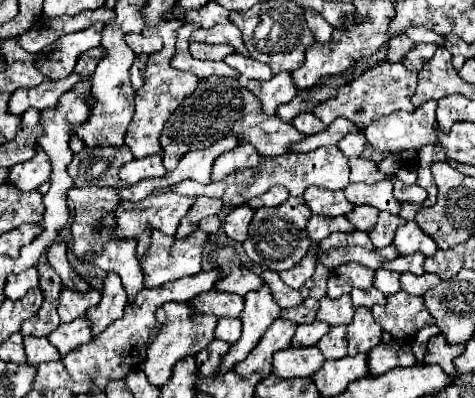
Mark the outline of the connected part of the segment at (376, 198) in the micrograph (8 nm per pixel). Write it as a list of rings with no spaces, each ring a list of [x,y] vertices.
[[[382,179],[372,185],[352,183],[344,189],[344,193],[352,205],[370,205],[378,211],[388,211],[392,215],[398,215],[402,209],[400,201],[392,195],[392,179]]]

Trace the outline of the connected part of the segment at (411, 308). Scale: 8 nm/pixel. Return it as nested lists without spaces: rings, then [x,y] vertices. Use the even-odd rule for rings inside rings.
[[[406,291],[388,295],[388,303],[384,307],[372,307],[372,315],[376,323],[396,339],[412,339],[424,325],[434,323],[432,315],[424,307],[422,297],[408,295]]]

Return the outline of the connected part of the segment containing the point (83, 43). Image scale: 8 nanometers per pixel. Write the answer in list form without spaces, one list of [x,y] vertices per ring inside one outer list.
[[[94,23],[84,31],[76,31],[60,37],[56,43],[48,45],[44,51],[36,53],[34,67],[46,79],[64,79],[74,71],[78,57],[90,47],[100,45],[104,23]]]

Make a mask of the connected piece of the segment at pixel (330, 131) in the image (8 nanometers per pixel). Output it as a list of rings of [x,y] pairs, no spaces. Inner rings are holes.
[[[336,119],[332,125],[328,125],[326,131],[318,133],[318,135],[310,135],[308,139],[302,139],[298,143],[292,143],[288,147],[288,153],[308,153],[314,151],[316,147],[324,147],[324,145],[336,145],[344,135],[348,135],[350,131],[354,131],[356,127],[352,127],[352,123],[348,123],[346,119]]]

